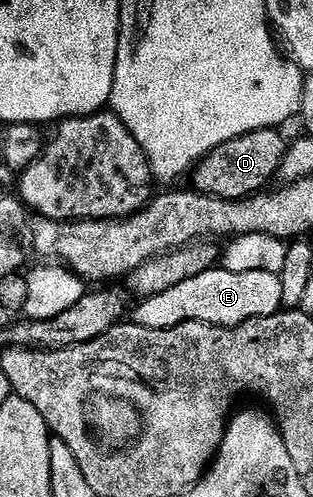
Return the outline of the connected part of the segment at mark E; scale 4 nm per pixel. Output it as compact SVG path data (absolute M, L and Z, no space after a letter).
M211 268L200 272L200 276L192 276L192 280L184 280L168 288L168 292L160 292L151 298L143 298L137 305L138 307L135 310L133 307L132 310L133 325L143 326L149 330L167 330L185 322L203 322L213 326L239 326L253 318L272 316L283 309L282 285L277 274L272 272L232 272L221 268Z

